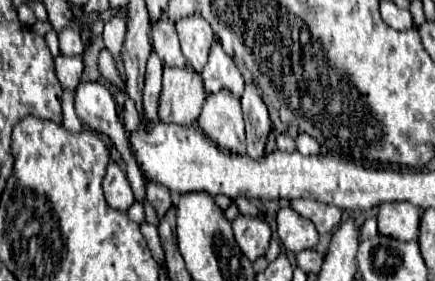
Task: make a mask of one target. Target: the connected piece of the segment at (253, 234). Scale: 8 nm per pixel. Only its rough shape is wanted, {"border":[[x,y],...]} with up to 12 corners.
{"border":[[258,217],[234,219],[238,247],[250,261],[266,253],[270,227]]}

